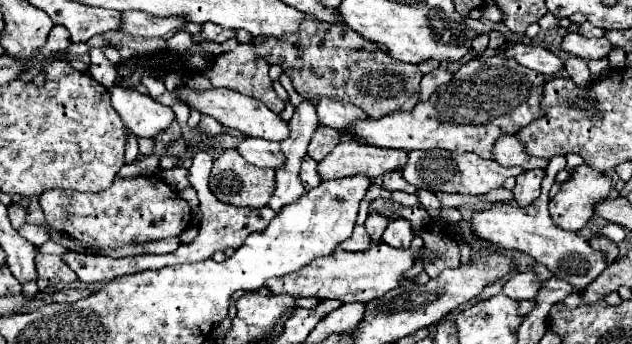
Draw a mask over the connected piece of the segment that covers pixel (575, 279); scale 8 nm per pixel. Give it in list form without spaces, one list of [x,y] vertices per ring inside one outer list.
[[[559,155],[554,157],[549,161],[546,168],[546,175],[541,183],[541,197],[537,201],[533,201],[531,205],[527,205],[523,209],[517,207],[517,205],[511,205],[511,203],[497,203],[497,205],[493,205],[487,211],[475,213],[473,215],[473,227],[475,227],[475,233],[479,237],[499,245],[501,249],[515,249],[515,251],[531,255],[537,263],[545,265],[555,277],[571,283],[573,287],[587,287],[607,267],[605,255],[595,251],[581,235],[569,233],[569,231],[557,227],[553,223],[549,211],[547,211],[552,184],[557,173],[565,169],[565,167],[565,156]]]

